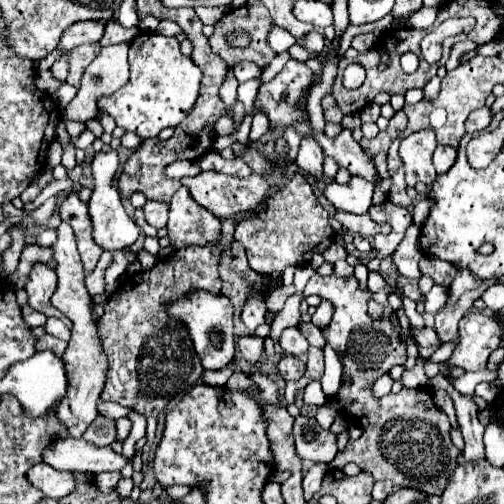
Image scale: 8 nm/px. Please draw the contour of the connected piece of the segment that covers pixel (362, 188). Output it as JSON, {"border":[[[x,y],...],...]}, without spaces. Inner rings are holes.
{"border":[[[352,176],[346,184],[338,184],[334,180],[328,182],[322,194],[336,210],[364,214],[372,204],[372,190],[374,190],[372,182],[364,180],[362,176]]]}

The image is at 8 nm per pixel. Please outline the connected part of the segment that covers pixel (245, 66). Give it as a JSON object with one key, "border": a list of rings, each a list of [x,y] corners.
{"border":[[[242,60],[242,62],[234,64],[232,72],[234,72],[234,76],[236,76],[236,80],[238,80],[238,82],[246,82],[246,80],[258,78],[258,76],[260,76],[260,72],[262,72],[262,68],[260,68],[260,66],[256,66],[254,62],[246,62],[246,60]]]}

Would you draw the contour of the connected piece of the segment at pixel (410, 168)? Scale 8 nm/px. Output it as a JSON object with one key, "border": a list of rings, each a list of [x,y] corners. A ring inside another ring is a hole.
{"border":[[[432,130],[414,132],[400,142],[400,160],[404,164],[406,184],[410,188],[414,188],[416,182],[424,182],[426,186],[434,182],[436,170],[434,170],[432,155],[435,149],[436,135]]]}

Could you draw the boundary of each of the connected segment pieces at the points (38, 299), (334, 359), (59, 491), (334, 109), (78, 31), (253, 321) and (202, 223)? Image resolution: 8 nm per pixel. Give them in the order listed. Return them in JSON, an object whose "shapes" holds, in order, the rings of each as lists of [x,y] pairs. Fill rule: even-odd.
{"shapes":[[[[36,262],[28,274],[24,290],[28,294],[28,306],[32,310],[42,312],[44,316],[60,318],[60,312],[50,304],[50,296],[54,294],[54,284],[56,284],[54,270],[42,262]]],[[[326,342],[326,346],[324,347],[324,363],[324,374],[320,382],[325,396],[332,398],[336,395],[340,387],[342,363],[328,342]]],[[[34,464],[28,474],[28,482],[38,488],[48,498],[62,498],[74,490],[74,474],[72,472],[58,472],[48,464]]],[[[331,95],[326,96],[322,100],[322,108],[326,122],[332,122],[334,124],[341,126],[341,120],[344,115],[336,105]]],[[[78,22],[78,24],[72,24],[70,30],[62,32],[62,38],[58,42],[58,50],[72,50],[80,44],[92,44],[92,42],[98,42],[104,34],[104,24],[102,22]]],[[[254,294],[246,300],[244,308],[242,308],[242,322],[246,324],[246,328],[250,332],[254,332],[260,324],[264,324],[264,312],[266,312],[266,302],[264,296]]],[[[180,188],[170,202],[168,238],[174,250],[186,246],[210,246],[220,242],[220,220],[192,200],[188,188]]]]}

